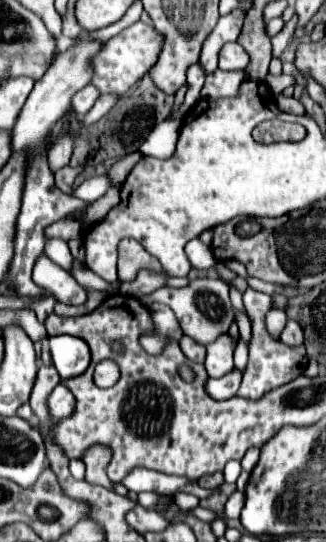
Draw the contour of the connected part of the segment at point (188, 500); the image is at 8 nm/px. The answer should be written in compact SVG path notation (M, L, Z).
M180 492L180 494L174 496L174 502L176 502L178 508L182 508L182 510L192 510L192 508L196 508L196 506L199 505L200 499L192 494Z

